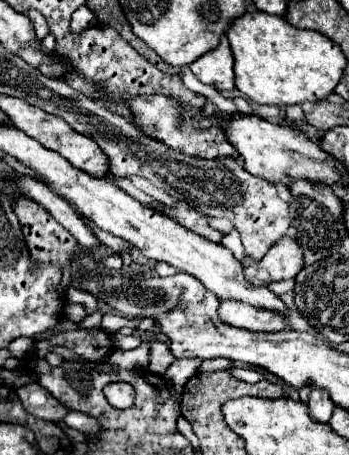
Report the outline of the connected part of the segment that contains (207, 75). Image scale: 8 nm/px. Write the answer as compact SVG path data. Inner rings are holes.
M225 36L217 50L203 54L189 68L203 84L213 86L217 92L233 92L235 90L233 54L231 54L231 48L229 48L229 42Z

